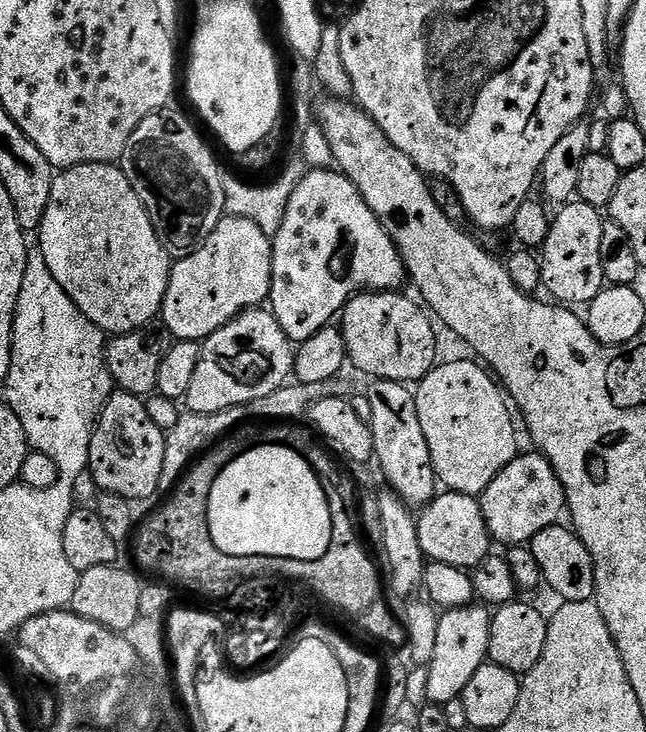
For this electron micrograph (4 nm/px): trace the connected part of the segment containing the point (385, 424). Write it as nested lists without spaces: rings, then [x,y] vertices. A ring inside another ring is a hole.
[[[377,380],[366,389],[370,402],[370,424],[374,434],[375,463],[380,463],[384,476],[388,479],[387,487],[399,494],[413,510],[422,510],[438,494],[436,471],[430,462],[430,446],[426,446],[426,434],[422,434],[422,425],[418,422],[418,406],[413,389],[399,380]]]

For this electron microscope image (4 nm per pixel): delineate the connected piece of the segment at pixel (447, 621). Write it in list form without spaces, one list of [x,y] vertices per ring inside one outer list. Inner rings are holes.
[[[484,606],[476,607],[450,608],[439,617],[434,658],[430,659],[427,666],[426,678],[427,699],[433,705],[443,706],[446,702],[461,699],[470,678],[474,678],[475,672],[478,671],[478,666],[488,660],[492,612]]]

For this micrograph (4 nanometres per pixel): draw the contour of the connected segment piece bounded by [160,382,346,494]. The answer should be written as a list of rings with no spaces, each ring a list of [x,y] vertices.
[[[289,382],[283,388],[274,390],[274,394],[266,394],[266,398],[258,398],[254,402],[246,402],[242,406],[234,406],[230,410],[222,410],[218,414],[198,414],[188,412],[181,415],[178,426],[166,433],[164,438],[164,461],[162,462],[162,478],[160,492],[167,494],[176,487],[176,481],[184,475],[186,469],[201,454],[208,451],[213,444],[235,433],[239,424],[248,424],[251,420],[278,420],[274,422],[296,422],[296,419],[307,417],[309,410],[327,396],[344,396],[346,390],[340,382],[327,384],[301,384]]]

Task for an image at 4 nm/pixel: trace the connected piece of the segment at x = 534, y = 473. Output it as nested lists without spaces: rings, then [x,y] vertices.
[[[529,450],[525,456],[524,453],[517,454],[478,499],[488,533],[497,545],[503,546],[527,545],[539,532],[557,523],[566,512],[562,482],[558,482],[554,466],[550,466],[548,459],[535,450]]]

